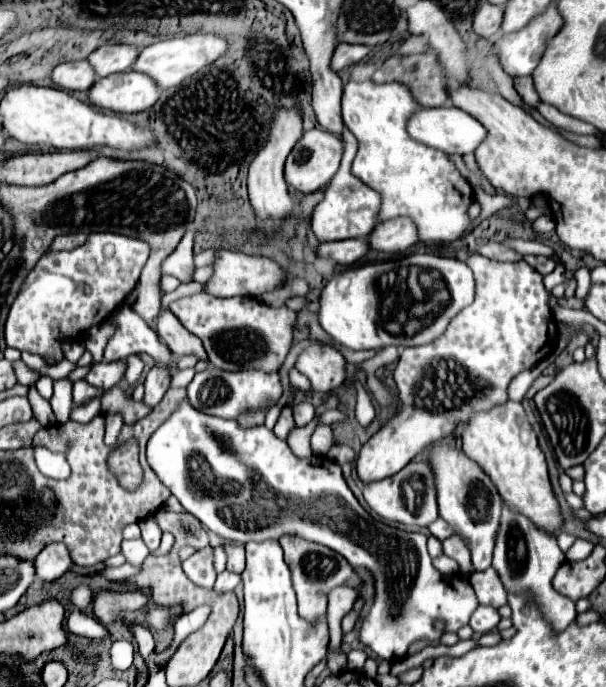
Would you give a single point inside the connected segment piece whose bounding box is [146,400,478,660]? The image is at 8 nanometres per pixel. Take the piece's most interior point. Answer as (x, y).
(244, 484)

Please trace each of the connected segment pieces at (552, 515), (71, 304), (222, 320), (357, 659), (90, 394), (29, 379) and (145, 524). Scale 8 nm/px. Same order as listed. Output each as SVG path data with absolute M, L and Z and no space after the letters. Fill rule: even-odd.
M508 400L486 412L474 412L462 430L462 448L492 478L502 500L510 508L522 512L546 532L554 534L562 526L558 502L548 480L544 452L538 446L538 438L520 402Z
M98 232L90 234L86 244L70 250L70 252L46 252L36 266L26 276L16 300L10 306L8 320L6 320L6 344L16 350L28 350L32 354L40 354L42 358L52 356L56 362L62 360L60 342L64 338L76 338L84 334L90 326L98 326L106 320L108 312L112 314L118 304L132 292L132 288L138 284L140 272L148 260L148 244L136 238L128 238L122 234L110 234L110 232Z
M204 292L180 298L170 304L174 316L198 336L210 362L224 370L260 368L264 372L276 372L292 344L292 326L296 312L288 308L272 308L256 298L216 298Z
M351 650L347 654L347 669L352 671L361 671L368 658L363 650Z
M78 380L72 388L72 398L74 398L74 404L80 406L80 404L86 404L86 400L94 400L94 398L100 398L104 394L104 390L100 388L94 388L94 386L86 386L84 380Z
M16 364L14 368L16 368L16 376L18 376L18 382L20 382L20 384L32 386L32 384L36 384L38 378L40 378L40 372L30 370L26 364Z
M154 516L140 520L140 530L142 530L142 540L150 548L150 552L154 552L160 546L160 536L162 536L162 530L160 530L158 522L154 520Z

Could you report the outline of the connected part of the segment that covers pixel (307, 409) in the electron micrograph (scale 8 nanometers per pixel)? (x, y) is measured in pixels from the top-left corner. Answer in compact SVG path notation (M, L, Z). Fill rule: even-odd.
M300 402L292 410L294 410L294 422L296 422L296 426L306 426L314 418L314 406L310 402Z

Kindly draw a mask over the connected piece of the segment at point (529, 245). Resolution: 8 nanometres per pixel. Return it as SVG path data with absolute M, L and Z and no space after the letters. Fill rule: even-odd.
M506 240L506 244L514 250L518 250L520 254L542 254L542 256L550 256L554 258L554 250L542 242L524 242L524 240Z

